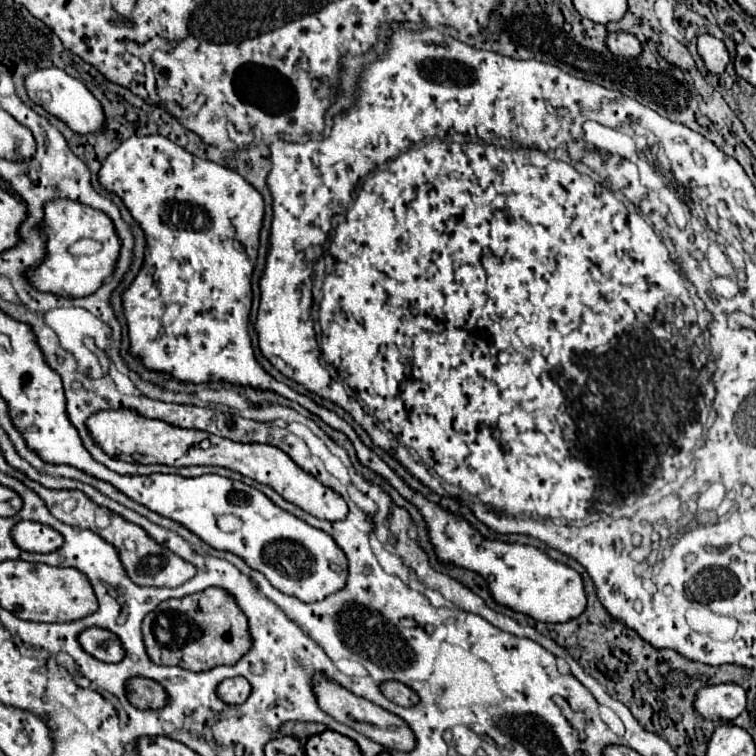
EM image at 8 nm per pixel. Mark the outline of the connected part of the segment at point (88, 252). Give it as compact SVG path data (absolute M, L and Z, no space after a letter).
M53 199L43 207L41 229L47 237L45 259L23 273L37 291L75 299L95 293L101 283L111 277L121 241L117 239L115 227L109 223L109 217L103 211L85 207L71 199Z

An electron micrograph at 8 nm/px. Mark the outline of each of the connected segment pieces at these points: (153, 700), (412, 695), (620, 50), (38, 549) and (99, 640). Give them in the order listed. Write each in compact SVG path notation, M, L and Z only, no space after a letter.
M131 677L125 687L127 699L137 709L161 709L167 705L167 695L163 687L145 677Z
M383 681L379 685L379 689L389 701L393 701L393 703L397 703L401 707L411 707L411 705L415 705L419 701L417 693L411 687L407 687L405 683L399 683L399 681Z
M607 33L605 45L613 55L621 57L637 57L641 53L641 43L631 33Z
M19 521L11 529L15 545L29 553L51 553L61 547L61 535L51 527L45 527L35 521Z
M89 627L79 633L77 637L83 651L87 651L91 657L105 661L105 663L119 663L123 659L121 641L111 631L105 631L101 627Z

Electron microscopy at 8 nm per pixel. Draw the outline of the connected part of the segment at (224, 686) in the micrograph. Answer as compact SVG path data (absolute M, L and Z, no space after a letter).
M235 677L235 679L223 679L217 685L217 695L223 703L227 705L241 705L251 693L249 681L245 677Z

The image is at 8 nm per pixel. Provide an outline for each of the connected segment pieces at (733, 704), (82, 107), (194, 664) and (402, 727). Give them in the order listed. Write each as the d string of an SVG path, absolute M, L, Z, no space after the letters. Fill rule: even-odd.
M735 683L707 685L697 691L693 707L703 719L733 721L745 711L745 689Z
M57 67L35 69L33 73L25 77L25 91L33 103L41 105L47 113L59 117L75 133L93 133L93 131L103 129L101 103L93 97L93 93L81 81L67 75L63 69L57 69Z
M217 587L181 597L167 599L143 619L143 641L149 659L155 665L177 665L189 671L209 671L217 665L235 665L245 651L249 651L247 619L237 607L235 599ZM159 629L169 629L173 635L169 643L157 645Z
M315 673L311 685L313 685L313 693L315 693L315 697L317 697L319 707L321 707L327 715L331 715L333 719L337 719L339 723L343 723L343 725L347 725L347 727L353 727L357 733L369 737L371 741L381 743L381 745L387 747L387 749L411 751L411 749L415 747L413 733L411 733L411 729L407 727L407 723L405 723L401 717L397 717L397 715L385 711L383 707L379 707L379 705L375 705L375 703L371 703L371 701L367 701L367 699L363 699L363 697L353 695L353 693L347 691L345 687L341 687L341 685L333 683L331 679L327 679L323 673Z

